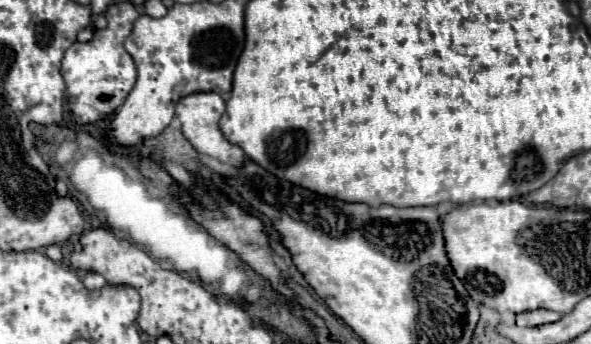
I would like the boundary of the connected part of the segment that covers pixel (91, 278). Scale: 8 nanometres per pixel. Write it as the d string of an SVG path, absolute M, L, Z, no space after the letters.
M87 272L85 278L83 278L83 284L89 288L89 290L99 290L107 280L101 276L101 274L95 274L95 272Z

